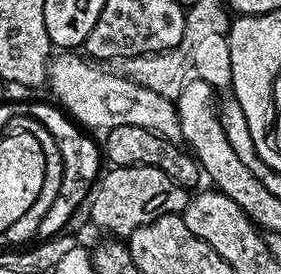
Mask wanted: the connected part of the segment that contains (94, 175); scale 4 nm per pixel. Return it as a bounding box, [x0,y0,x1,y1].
[28,101,102,239]

